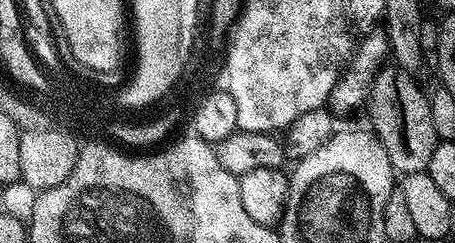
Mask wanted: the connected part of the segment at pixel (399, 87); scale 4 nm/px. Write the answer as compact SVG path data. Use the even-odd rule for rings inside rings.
M384 67L375 76L369 94L370 128L385 147L389 163L399 175L424 172L429 163L429 155L433 155L433 147L437 143L433 131L433 115L429 115L428 94L419 90L415 80L406 69Z

